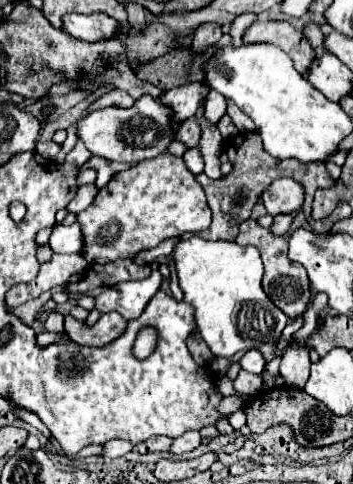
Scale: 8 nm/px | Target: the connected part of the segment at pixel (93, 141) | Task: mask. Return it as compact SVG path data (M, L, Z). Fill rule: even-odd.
M142 96L132 108L94 110L76 122L76 134L94 156L106 158L108 162L142 162L164 154L174 140L170 108L162 108L158 98L152 96Z

